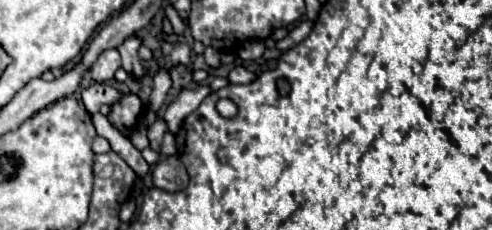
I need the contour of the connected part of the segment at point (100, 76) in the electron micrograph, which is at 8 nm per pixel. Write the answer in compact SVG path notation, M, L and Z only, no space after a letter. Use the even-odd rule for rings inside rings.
M106 50L94 62L90 74L96 82L108 82L114 78L114 72L120 68L120 54L118 50Z

